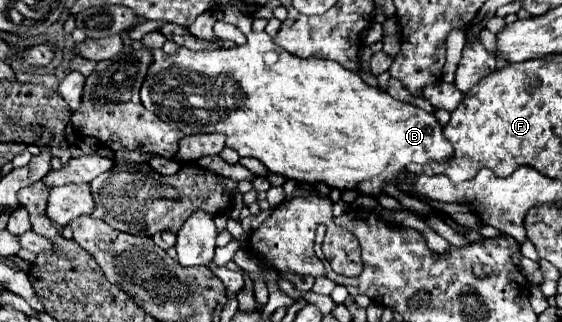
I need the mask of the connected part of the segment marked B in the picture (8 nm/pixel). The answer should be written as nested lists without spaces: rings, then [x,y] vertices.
[[[252,34],[248,36],[248,42],[244,46],[236,46],[236,48],[228,48],[228,50],[214,50],[214,52],[192,52],[188,48],[180,48],[178,54],[168,56],[162,50],[152,50],[154,54],[154,62],[152,68],[148,70],[148,76],[144,78],[140,96],[142,96],[142,104],[154,112],[156,116],[160,116],[160,120],[164,122],[178,122],[180,130],[184,134],[202,134],[202,132],[222,132],[226,134],[226,146],[238,150],[240,156],[254,156],[258,158],[270,172],[274,174],[282,174],[284,178],[294,178],[302,184],[310,182],[324,182],[330,188],[338,188],[338,190],[360,190],[360,194],[370,194],[370,196],[378,196],[382,194],[382,186],[384,184],[394,184],[394,180],[400,174],[406,174],[408,178],[416,180],[418,176],[410,174],[406,170],[406,164],[410,162],[420,162],[420,164],[430,164],[430,162],[450,162],[454,158],[454,148],[448,142],[448,138],[444,136],[444,128],[442,124],[436,120],[436,116],[432,112],[424,112],[418,106],[410,104],[410,102],[402,102],[392,98],[388,92],[376,88],[376,86],[368,86],[356,72],[350,72],[346,68],[342,68],[336,62],[330,60],[304,60],[298,56],[292,56],[288,52],[284,52],[282,48],[276,48],[274,40],[266,34]]]

